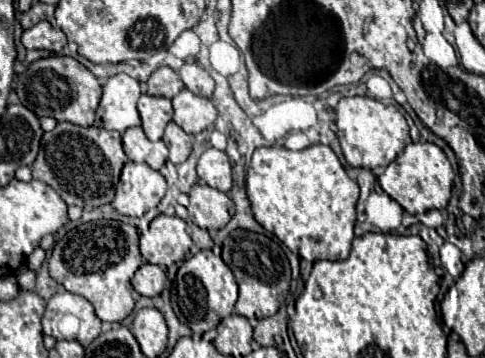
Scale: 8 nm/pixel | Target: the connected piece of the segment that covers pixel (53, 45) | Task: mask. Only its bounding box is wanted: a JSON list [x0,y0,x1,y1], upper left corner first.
[21,21,67,53]

